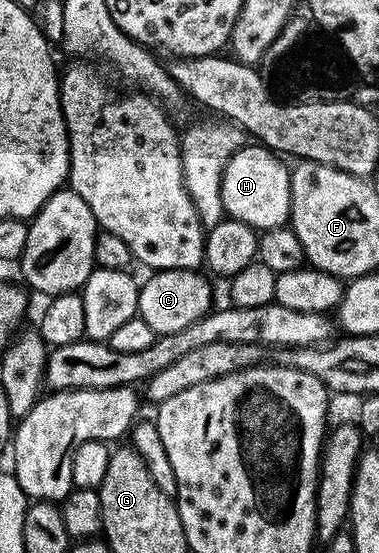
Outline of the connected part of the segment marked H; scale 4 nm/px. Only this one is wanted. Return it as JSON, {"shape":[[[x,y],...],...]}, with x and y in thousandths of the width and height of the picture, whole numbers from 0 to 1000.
{"shape":[[[652,259],[599,291],[580,331],[586,382],[599,394],[660,407],[673,418],[747,412],[765,398],[765,306],[741,282],[689,259]]]}

